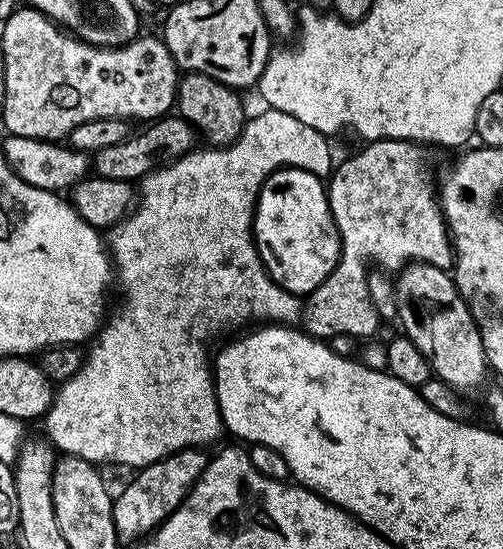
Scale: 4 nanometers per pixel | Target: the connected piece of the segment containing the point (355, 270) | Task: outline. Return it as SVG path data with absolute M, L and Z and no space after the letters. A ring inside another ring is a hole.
M373 139L370 140L356 155L351 155L343 164L336 166L330 172L329 182L326 184L327 200L329 201L329 209L333 221L339 230L339 246L341 254L338 265L333 269L333 273L329 273L329 277L325 281L321 281L321 285L316 291L312 291L306 296L305 302L301 307L301 327L307 334L312 335L315 339L324 341L335 341L331 339L339 339L342 335L352 335L355 339L363 339L366 335L371 335L381 326L381 320L377 309L374 307L373 298L369 293L369 266L367 267L367 259L372 259L375 265L383 265L379 263L391 263L392 272L398 273L403 270L409 263L428 263L434 267L450 268L455 262L455 248L451 246L451 237L447 230L447 223L443 220L443 209L439 206L437 198L437 183L431 180L431 167L427 164L427 155L422 146L418 143L413 143L409 139Z

